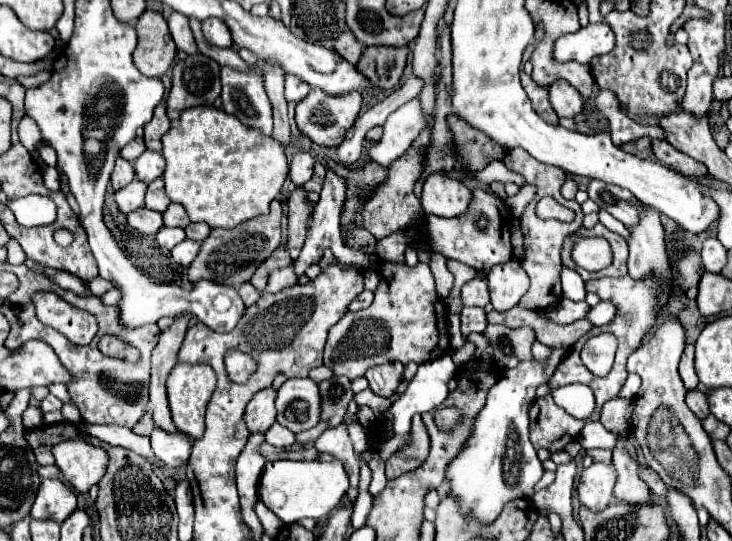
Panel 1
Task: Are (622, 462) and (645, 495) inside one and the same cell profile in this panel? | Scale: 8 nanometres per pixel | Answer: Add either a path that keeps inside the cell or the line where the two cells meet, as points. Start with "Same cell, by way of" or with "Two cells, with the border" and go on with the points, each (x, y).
Same cell, by way of (630, 486)

